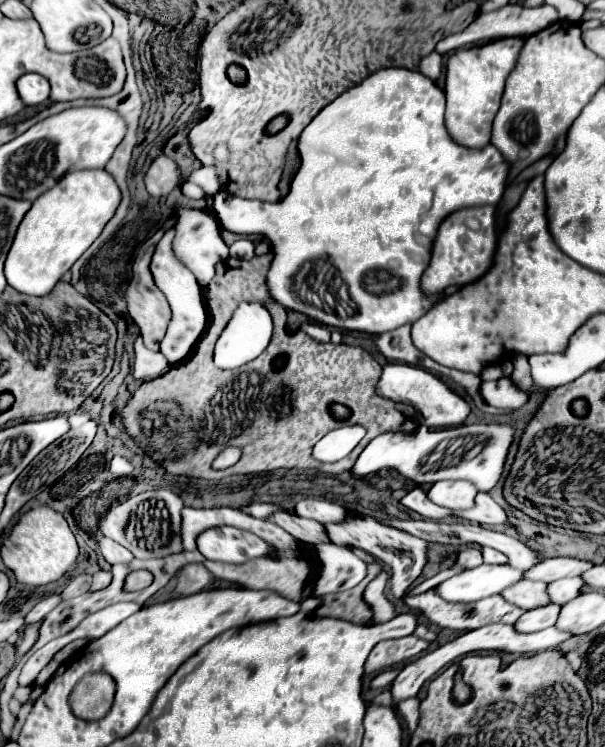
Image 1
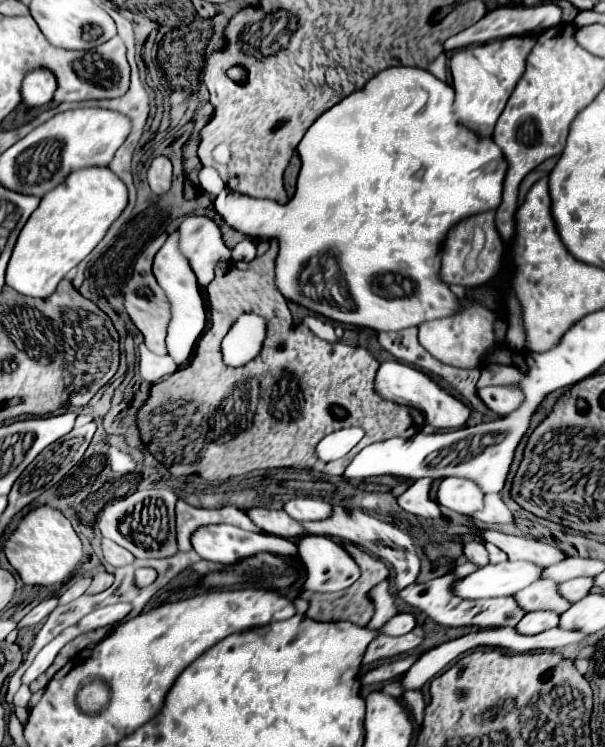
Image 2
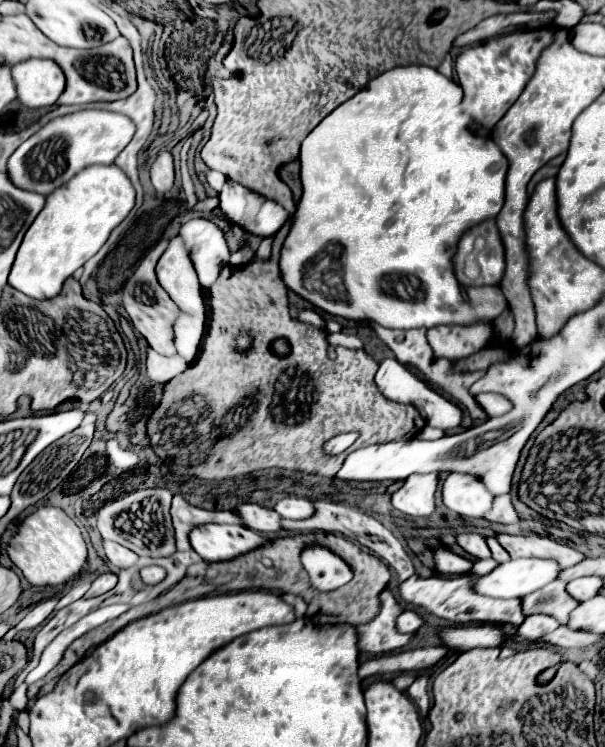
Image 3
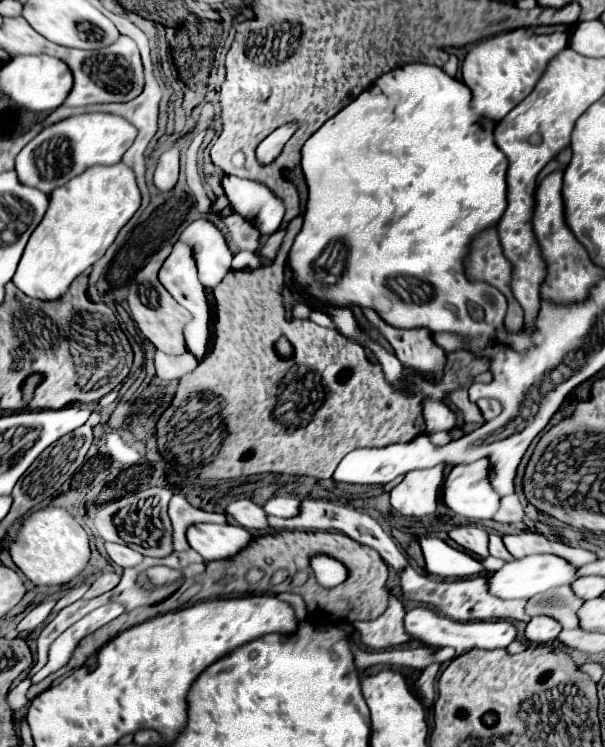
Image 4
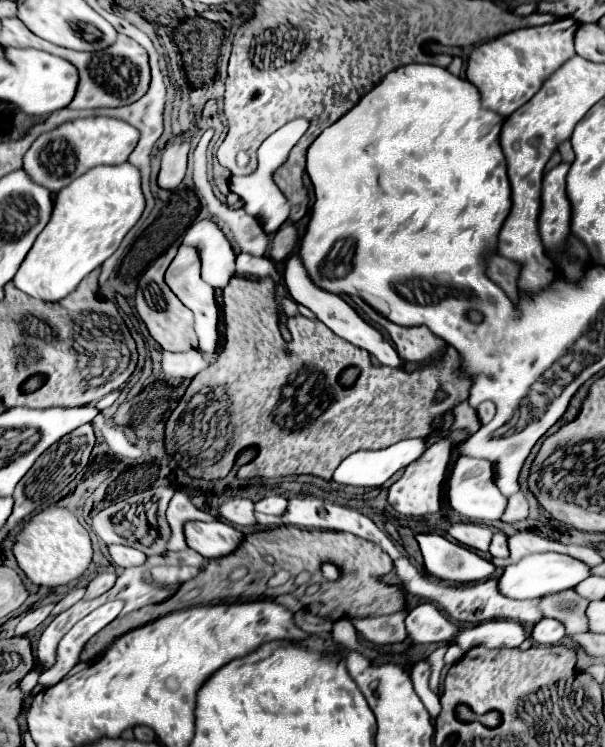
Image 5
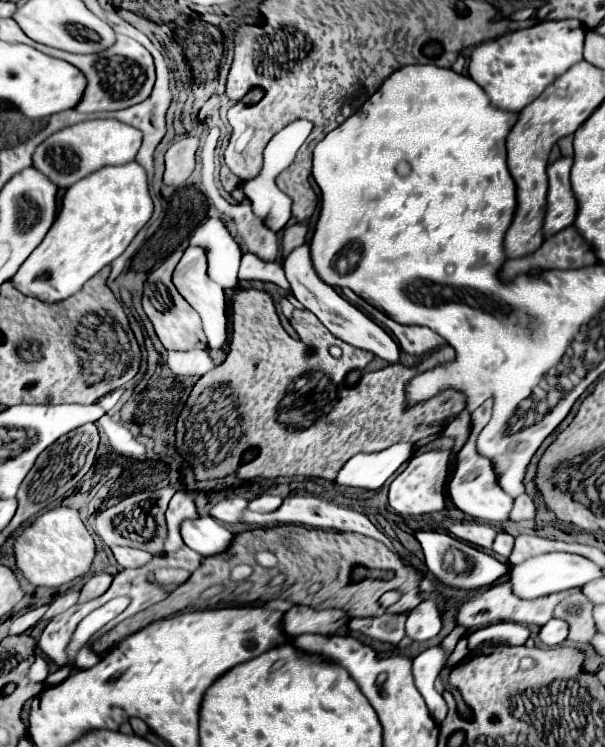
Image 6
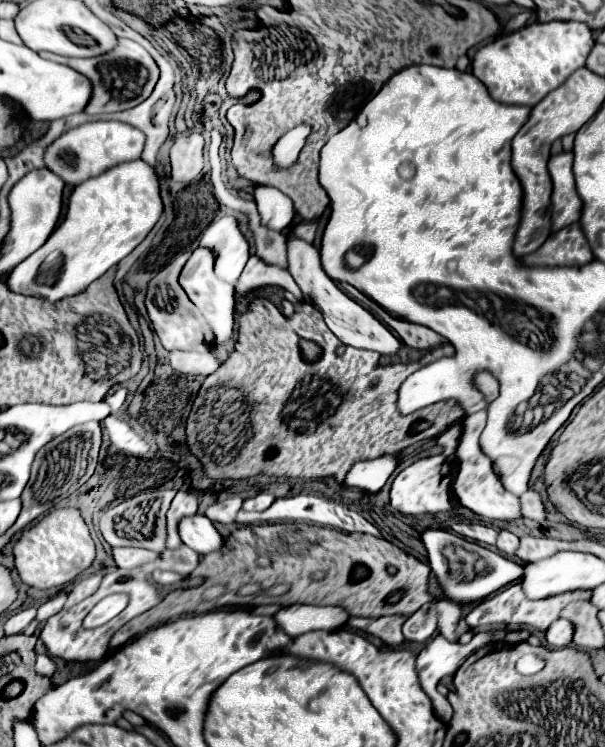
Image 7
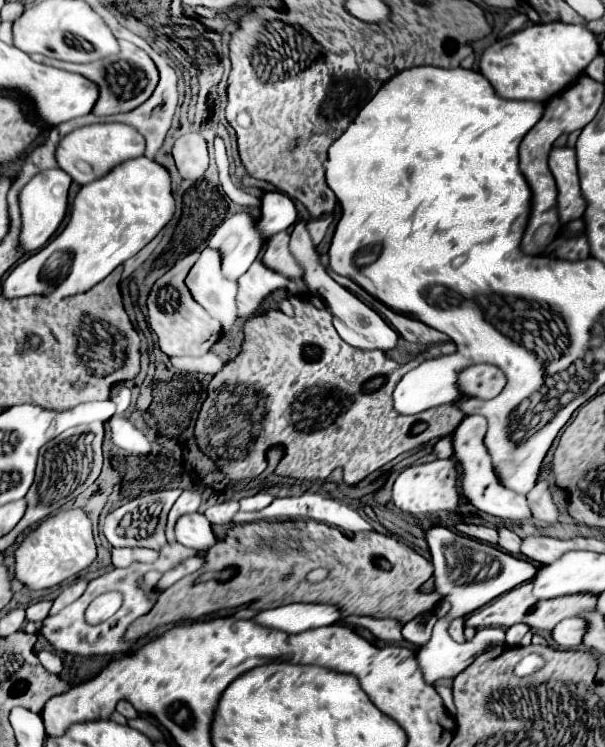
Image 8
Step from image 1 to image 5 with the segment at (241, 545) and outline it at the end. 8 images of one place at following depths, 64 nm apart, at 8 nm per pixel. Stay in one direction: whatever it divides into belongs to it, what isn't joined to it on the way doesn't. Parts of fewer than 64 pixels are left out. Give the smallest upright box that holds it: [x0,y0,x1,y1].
[184,522,244,558]

